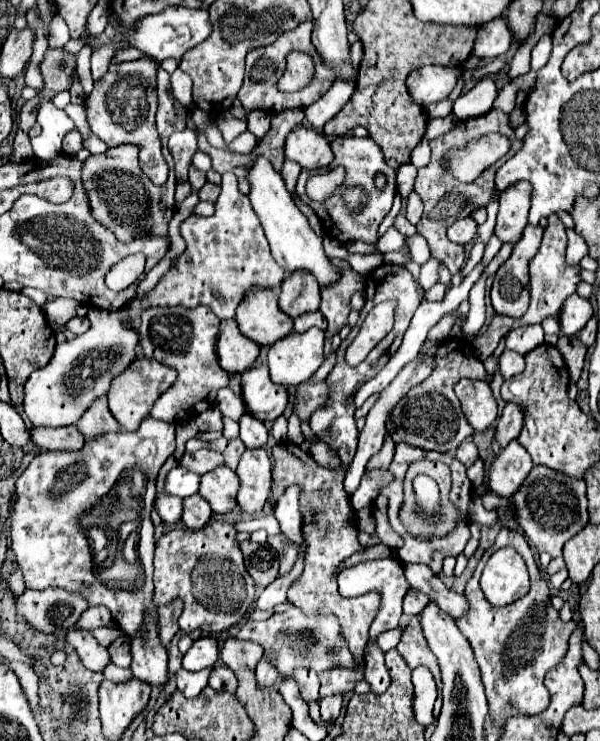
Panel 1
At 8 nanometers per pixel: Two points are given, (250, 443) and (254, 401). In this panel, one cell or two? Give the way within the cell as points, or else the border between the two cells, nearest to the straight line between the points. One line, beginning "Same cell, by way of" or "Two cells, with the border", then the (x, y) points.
Two cells, with the border (246, 413), (249, 413), (249, 415), (252, 415), (253, 417), (255, 417), (255, 419), (259, 419), (259, 421), (263, 422)

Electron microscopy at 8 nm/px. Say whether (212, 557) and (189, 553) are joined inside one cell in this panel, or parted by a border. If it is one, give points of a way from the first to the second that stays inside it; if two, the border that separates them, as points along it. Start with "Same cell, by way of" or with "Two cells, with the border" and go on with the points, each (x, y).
Same cell, by way of (202, 552)

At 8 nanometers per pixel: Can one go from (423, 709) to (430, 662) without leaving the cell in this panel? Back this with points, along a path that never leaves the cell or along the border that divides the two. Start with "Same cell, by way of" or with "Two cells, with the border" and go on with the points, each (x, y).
Two cells, with the border (413, 668), (417, 668), (418, 666), (425, 666), (427, 667), (427, 670), (431, 671), (435, 679), (438, 696), (434, 704), (433, 715), (437, 717)

